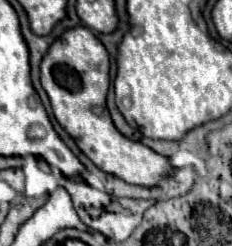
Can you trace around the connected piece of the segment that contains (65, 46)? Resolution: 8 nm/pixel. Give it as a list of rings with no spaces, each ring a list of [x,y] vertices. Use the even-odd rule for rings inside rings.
[[[84,25],[68,29],[52,43],[40,65],[40,81],[50,97],[56,121],[76,141],[80,151],[100,169],[140,187],[158,187],[160,179],[174,173],[168,157],[150,147],[126,139],[112,123],[106,111],[106,93],[110,87],[110,57],[102,41]]]

